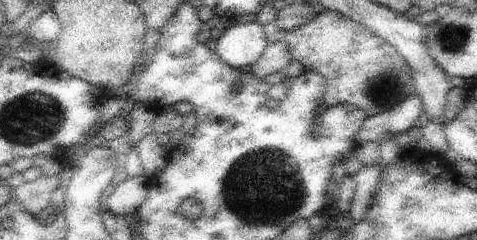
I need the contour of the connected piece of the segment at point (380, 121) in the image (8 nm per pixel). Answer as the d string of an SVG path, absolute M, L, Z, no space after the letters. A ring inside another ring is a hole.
M411 93L402 103L395 105L390 111L378 116L368 117L357 132L355 143L377 141L383 143L391 140L393 135L401 135L412 129L423 115L424 106L418 93Z

